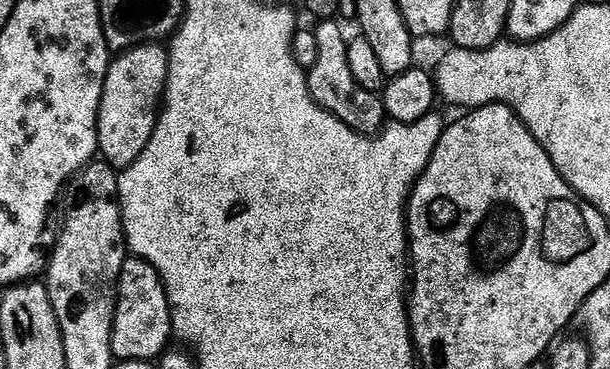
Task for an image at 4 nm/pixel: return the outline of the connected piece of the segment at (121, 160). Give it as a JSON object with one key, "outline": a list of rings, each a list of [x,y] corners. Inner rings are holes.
{"outline":[[[156,45],[133,47],[111,60],[100,102],[99,154],[113,168],[123,169],[138,161],[156,131],[162,100],[156,96]]]}

